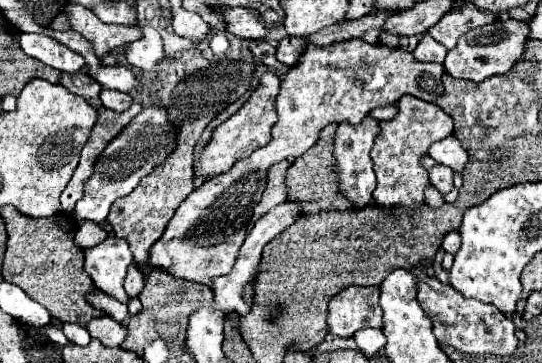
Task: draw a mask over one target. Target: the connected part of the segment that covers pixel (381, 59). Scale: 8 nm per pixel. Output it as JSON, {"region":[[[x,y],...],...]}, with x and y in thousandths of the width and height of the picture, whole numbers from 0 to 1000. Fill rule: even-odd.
{"region":[[[644,107],[596,135],[570,124],[548,179],[522,212],[511,262],[515,333],[504,350],[500,394],[474,410],[459,438],[437,444],[423,477],[371,504],[330,565],[297,658],[275,686],[279,736],[304,736],[319,763],[389,791],[389,769],[423,752],[437,713],[441,680],[456,653],[467,576],[489,526],[500,455],[522,438],[541,449],[585,394],[589,361],[600,344],[633,333],[662,339],[685,300],[729,284],[747,256],[803,284],[817,256],[817,201],[817,179],[773,174],[758,146],[744,135],[721,140],[703,118],[685,124],[666,107]]]}

